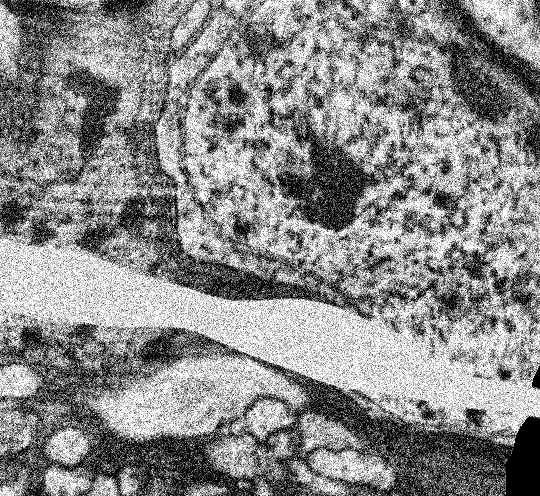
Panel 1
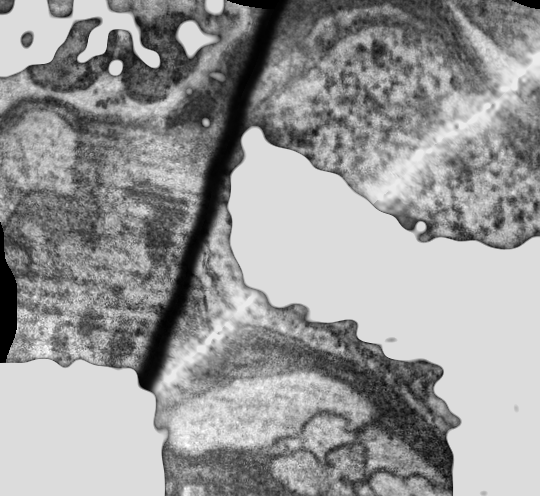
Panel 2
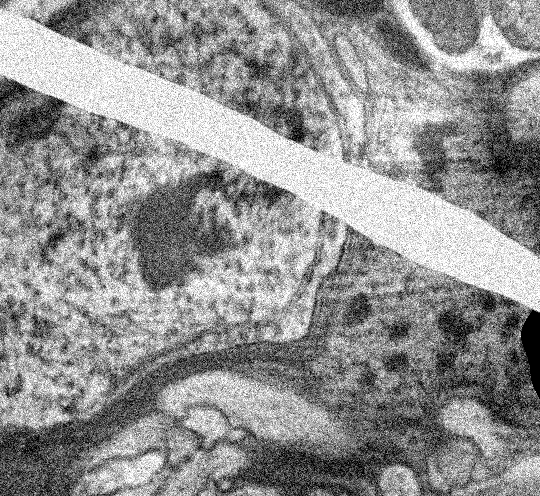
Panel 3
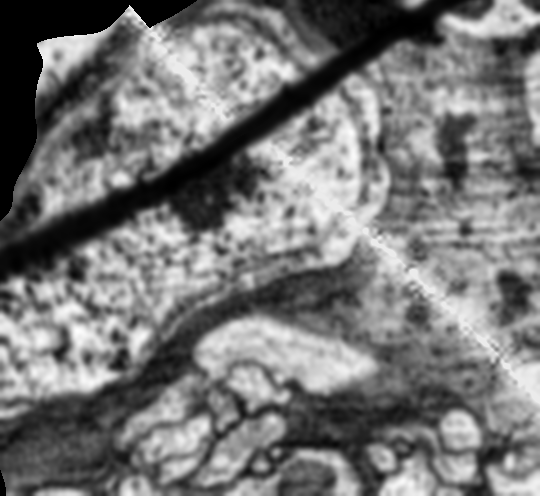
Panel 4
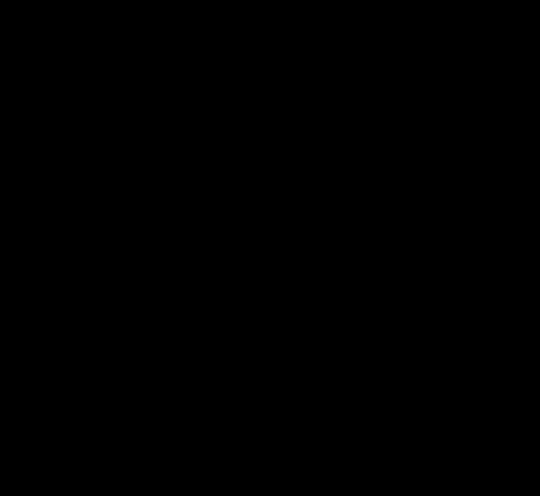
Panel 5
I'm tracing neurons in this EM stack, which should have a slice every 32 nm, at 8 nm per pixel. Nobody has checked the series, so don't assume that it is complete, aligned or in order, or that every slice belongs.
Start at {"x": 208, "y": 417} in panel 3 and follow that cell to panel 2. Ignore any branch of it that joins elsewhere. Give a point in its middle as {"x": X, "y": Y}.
{"x": 326, "y": 431}

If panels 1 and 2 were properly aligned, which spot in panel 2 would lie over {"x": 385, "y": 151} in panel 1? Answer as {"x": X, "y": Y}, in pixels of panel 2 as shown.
{"x": 433, "y": 198}

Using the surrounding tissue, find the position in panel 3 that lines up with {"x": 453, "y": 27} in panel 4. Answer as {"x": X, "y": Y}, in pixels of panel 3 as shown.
{"x": 437, "y": 58}

